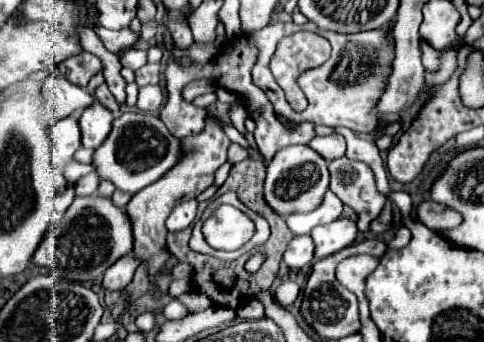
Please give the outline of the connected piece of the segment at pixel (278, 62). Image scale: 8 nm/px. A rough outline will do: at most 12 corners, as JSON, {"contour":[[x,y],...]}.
{"contour":[[299,31],[281,39],[269,69],[293,109],[307,99],[295,75],[323,65],[331,45]]}

